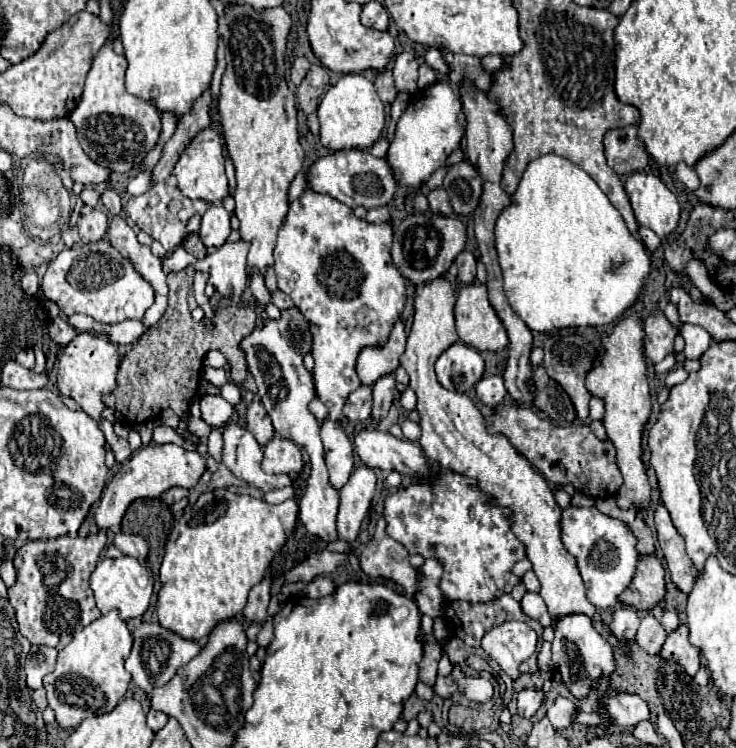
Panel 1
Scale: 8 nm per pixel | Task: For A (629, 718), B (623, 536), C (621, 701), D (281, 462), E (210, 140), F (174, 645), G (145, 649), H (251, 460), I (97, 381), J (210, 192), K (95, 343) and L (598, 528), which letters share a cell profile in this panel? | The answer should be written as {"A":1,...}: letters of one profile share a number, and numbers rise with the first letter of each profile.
{"A":1,"B":2,"C":1,"D":3,"E":4,"F":5,"G":5,"H":6,"I":7,"J":4,"K":7,"L":2}

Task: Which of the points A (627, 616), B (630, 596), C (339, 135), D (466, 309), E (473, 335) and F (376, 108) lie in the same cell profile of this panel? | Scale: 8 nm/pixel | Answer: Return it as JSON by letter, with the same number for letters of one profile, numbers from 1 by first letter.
{"A":1,"B":2,"C":3,"D":4,"E":4,"F":3}

